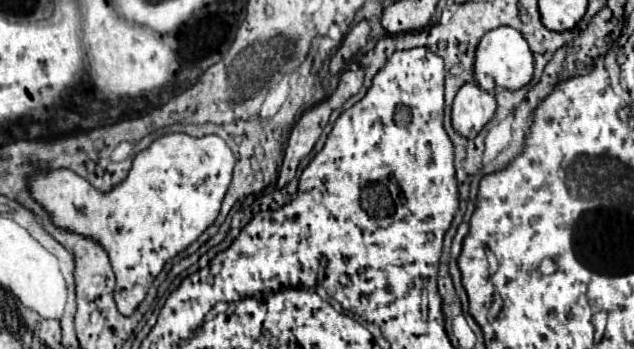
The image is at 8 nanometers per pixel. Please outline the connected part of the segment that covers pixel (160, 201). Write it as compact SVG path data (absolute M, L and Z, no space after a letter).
M169 134L157 138L147 150L139 152L127 178L109 192L99 192L85 178L71 170L45 170L45 174L29 174L29 192L33 198L37 198L37 202L41 202L41 206L45 206L45 210L49 210L49 214L53 214L53 222L57 222L61 230L85 234L85 238L101 242L101 248L109 254L113 272L117 276L117 310L123 316L131 316L145 300L147 290L151 288L155 276L163 270L165 262L193 244L215 222L231 182L233 164L233 152L219 136L193 138L187 134Z

